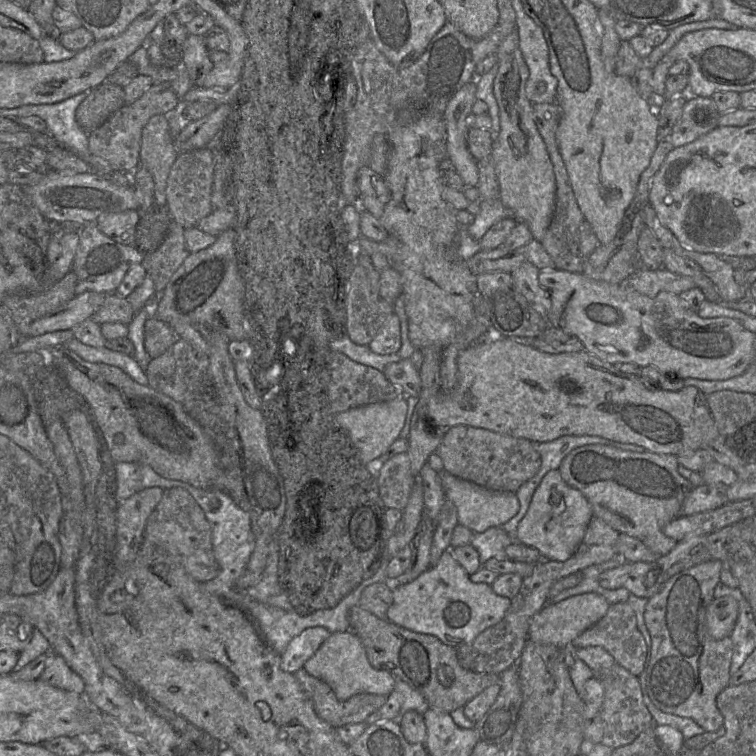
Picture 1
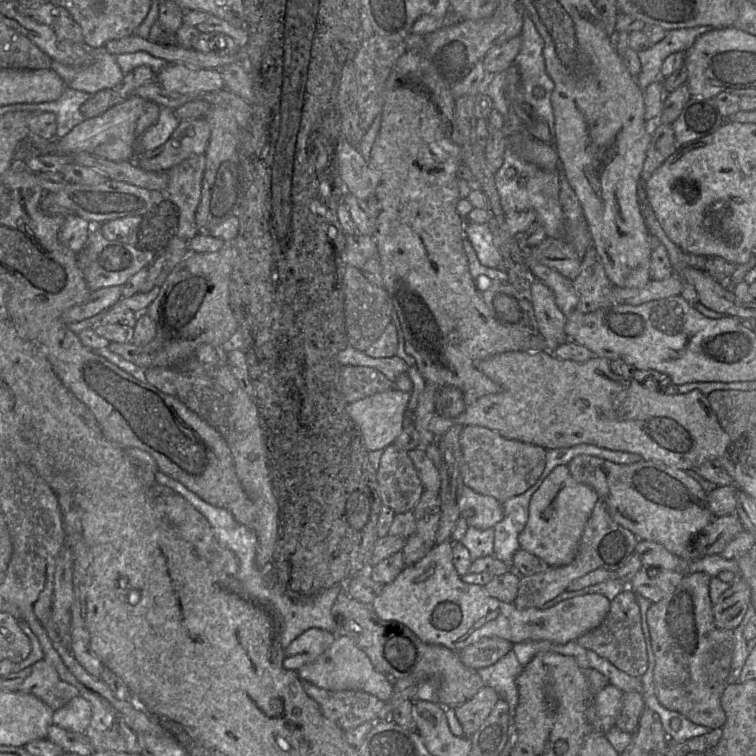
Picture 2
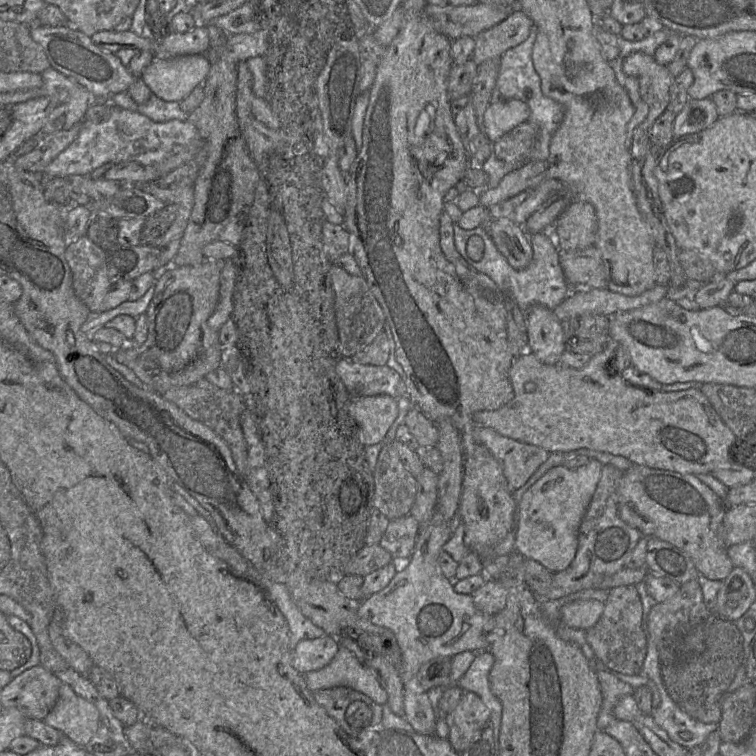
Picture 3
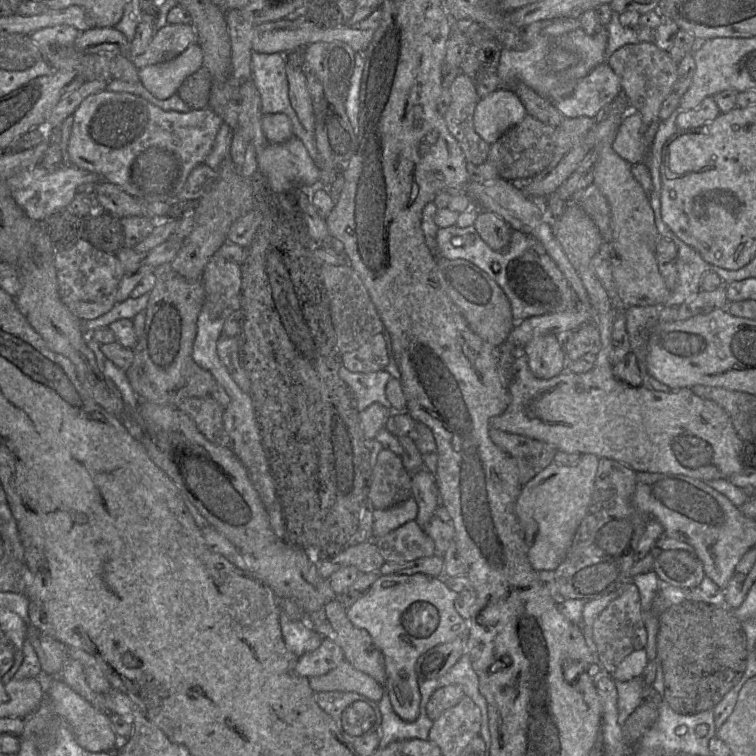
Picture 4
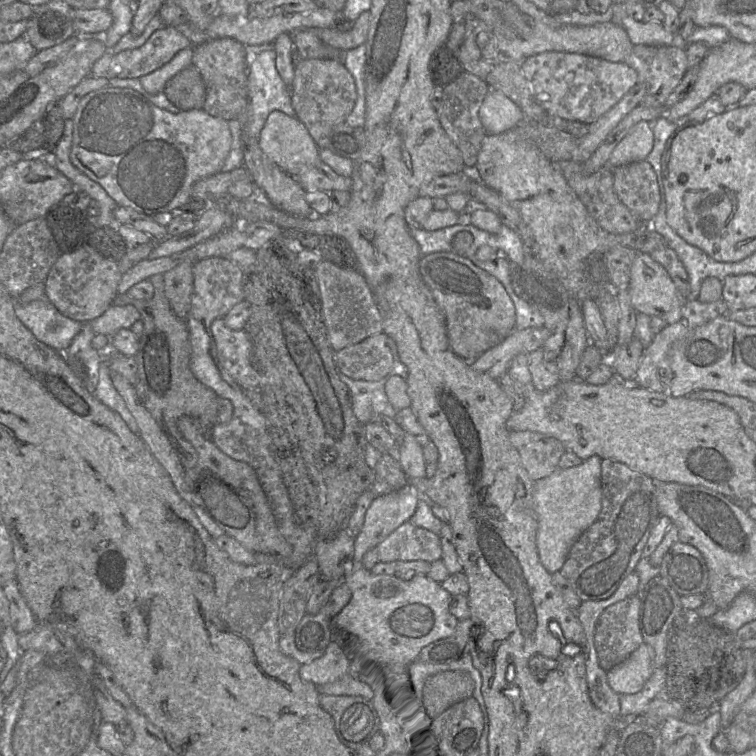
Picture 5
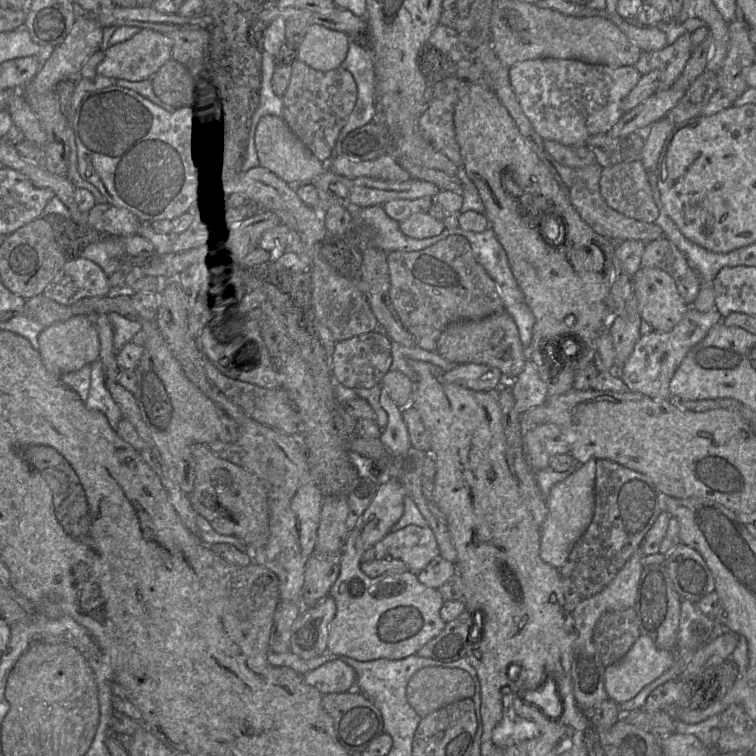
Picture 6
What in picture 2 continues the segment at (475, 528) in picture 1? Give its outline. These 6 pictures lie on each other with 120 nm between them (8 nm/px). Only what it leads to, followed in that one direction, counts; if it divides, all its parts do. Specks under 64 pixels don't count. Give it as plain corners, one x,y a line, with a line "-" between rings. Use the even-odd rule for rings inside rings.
463,486
460,495
460,514
470,527
493,528
503,519
503,506
492,496
482,495

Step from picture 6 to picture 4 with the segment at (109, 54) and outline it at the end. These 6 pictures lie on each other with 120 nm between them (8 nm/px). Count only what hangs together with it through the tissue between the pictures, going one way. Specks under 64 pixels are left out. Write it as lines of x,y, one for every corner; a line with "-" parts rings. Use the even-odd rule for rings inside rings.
167,24
154,33
143,54
130,60
137,69
142,69
170,61
195,43
197,43
197,33
192,24

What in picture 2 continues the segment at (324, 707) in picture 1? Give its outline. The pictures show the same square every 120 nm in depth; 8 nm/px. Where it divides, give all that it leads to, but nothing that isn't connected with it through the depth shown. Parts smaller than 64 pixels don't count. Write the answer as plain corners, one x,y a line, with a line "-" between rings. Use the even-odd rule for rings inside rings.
303,681
302,686
320,707
323,715
343,731
365,722
376,722
385,702
376,696
357,689
330,691

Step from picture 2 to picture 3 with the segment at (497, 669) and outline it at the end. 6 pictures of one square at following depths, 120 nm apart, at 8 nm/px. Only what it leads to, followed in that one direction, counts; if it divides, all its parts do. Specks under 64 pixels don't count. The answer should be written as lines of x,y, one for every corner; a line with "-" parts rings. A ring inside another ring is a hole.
480,650
476,653
465,674
457,685
463,691
471,691
480,696
490,710
490,723
493,726
498,754
498,738
502,714
500,700
492,693
489,683
489,673
494,664
494,656
489,650

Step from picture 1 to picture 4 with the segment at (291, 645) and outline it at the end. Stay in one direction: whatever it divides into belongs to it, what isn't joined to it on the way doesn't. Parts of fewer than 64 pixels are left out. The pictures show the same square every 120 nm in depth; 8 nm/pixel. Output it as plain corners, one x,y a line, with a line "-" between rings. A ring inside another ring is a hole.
323,638
318,648
298,658
295,671
307,678
323,675
344,660
341,648
333,641

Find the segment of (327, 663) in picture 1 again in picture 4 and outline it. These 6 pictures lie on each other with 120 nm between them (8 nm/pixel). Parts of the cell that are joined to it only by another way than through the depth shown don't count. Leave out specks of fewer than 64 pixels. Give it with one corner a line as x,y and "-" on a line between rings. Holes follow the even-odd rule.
343,660
329,672
309,678
310,688
316,692
347,691
363,695
378,702
386,692
371,676
355,669
347,660

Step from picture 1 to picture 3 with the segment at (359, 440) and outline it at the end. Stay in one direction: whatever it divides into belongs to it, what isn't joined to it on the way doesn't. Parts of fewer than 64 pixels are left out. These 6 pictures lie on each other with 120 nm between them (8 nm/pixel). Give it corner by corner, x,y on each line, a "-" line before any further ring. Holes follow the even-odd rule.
388,395
353,398
350,411
365,446
384,440
399,414
397,398

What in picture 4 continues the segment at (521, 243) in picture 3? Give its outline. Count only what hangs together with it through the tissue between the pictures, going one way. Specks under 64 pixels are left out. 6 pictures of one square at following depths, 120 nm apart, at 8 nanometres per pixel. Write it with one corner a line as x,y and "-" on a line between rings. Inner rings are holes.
480,209
473,227
492,250
502,252
507,249
512,229
495,213

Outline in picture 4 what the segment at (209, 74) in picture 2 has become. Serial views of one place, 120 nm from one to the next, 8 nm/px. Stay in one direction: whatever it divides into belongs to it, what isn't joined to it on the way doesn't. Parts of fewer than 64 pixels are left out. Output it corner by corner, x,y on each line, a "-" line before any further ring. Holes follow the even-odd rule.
195,43
174,59
139,69
139,82
157,99
175,95
181,83
203,66
203,51

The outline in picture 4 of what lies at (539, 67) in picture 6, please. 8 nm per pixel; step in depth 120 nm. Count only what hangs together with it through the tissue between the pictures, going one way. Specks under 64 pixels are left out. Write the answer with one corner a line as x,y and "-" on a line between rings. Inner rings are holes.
605,61
580,79
570,95
554,100
553,105
565,118
595,117
621,93
621,80

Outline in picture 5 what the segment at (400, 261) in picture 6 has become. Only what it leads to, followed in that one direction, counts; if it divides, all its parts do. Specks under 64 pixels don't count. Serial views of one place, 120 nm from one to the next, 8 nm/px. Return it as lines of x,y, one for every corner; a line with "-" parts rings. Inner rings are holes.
458,232
452,251
422,255
419,261
420,276
445,316
449,346
465,361
476,360
515,328
515,307
503,285
465,257
472,240
470,232

